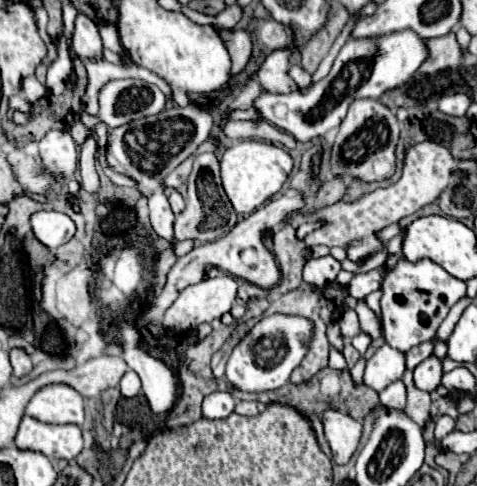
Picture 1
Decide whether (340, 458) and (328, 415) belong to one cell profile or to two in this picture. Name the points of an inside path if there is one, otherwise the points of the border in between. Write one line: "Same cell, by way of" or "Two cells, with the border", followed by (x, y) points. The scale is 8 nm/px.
Same cell, by way of (339, 435)

